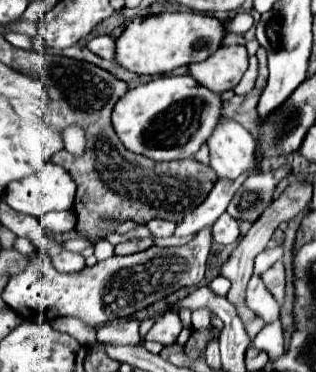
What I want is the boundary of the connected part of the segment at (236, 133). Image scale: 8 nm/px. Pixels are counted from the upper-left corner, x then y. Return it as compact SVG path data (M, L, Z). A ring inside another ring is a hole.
M219 120L219 126L207 140L211 168L219 178L235 180L255 168L255 140L233 120Z

